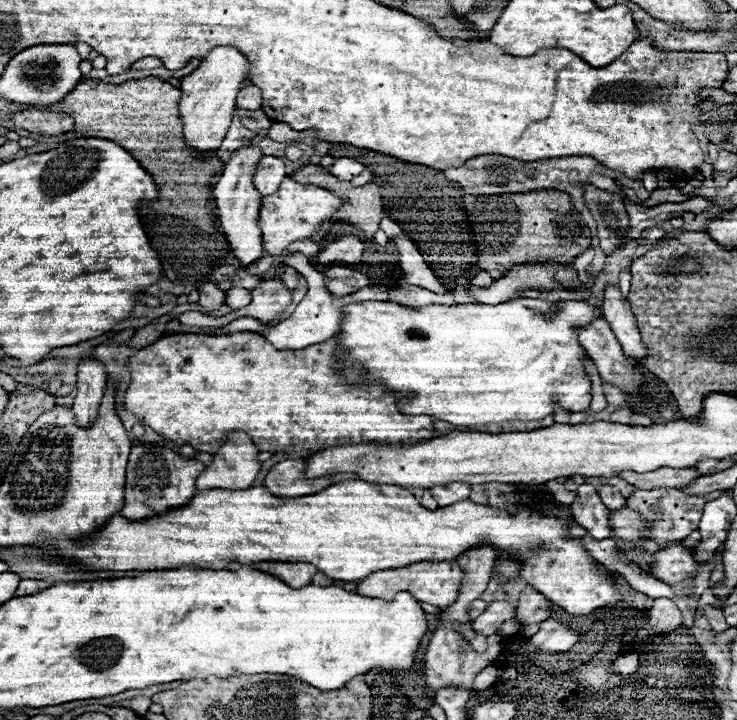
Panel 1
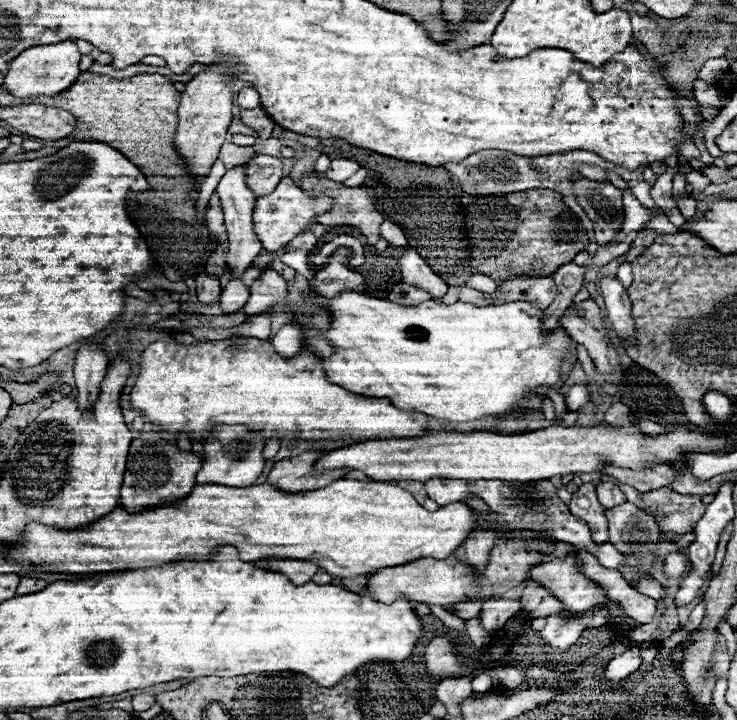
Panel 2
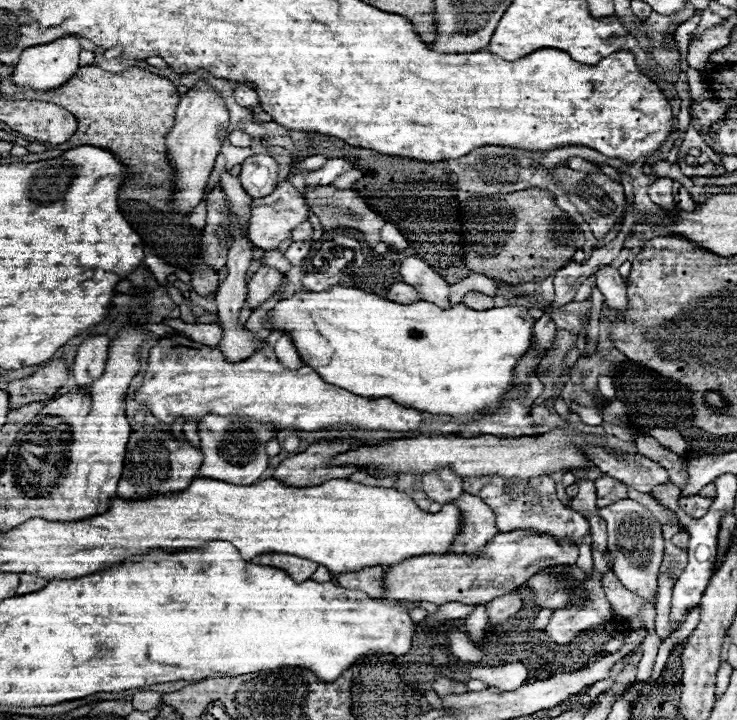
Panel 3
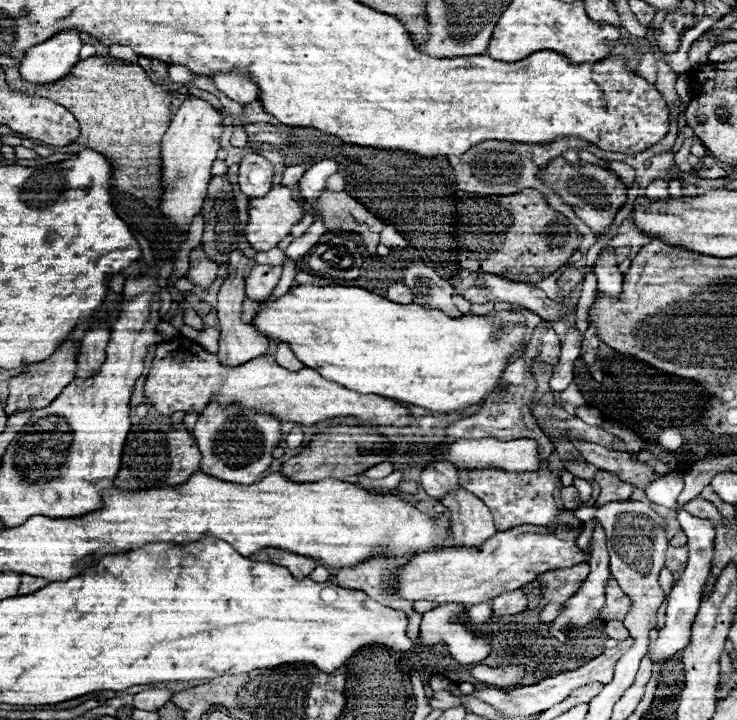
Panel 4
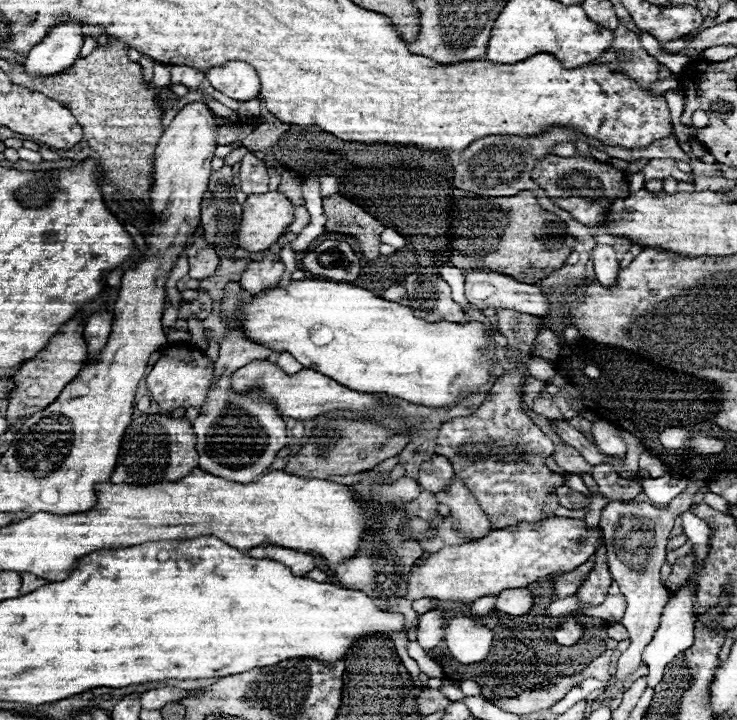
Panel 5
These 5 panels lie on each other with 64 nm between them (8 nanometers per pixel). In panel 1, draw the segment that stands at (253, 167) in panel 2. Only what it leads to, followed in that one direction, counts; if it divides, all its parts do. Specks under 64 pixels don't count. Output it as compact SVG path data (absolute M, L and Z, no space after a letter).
M262 156L262 160L256 164L256 172L254 172L254 186L256 190L266 196L278 190L280 182L286 178L286 170L284 170L284 162L282 158L276 156Z

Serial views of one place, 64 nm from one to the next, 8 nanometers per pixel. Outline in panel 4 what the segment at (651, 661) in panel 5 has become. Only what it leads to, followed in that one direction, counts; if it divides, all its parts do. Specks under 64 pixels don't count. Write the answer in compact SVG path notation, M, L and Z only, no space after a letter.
M678 510L678 520L682 530L688 536L688 548L690 548L690 556L688 556L688 564L686 570L682 574L682 578L678 580L678 584L672 588L670 596L668 596L668 604L666 604L666 622L664 628L658 632L658 640L652 644L650 648L650 660L654 664L652 668L652 678L658 678L660 668L658 662L666 662L670 660L676 652L684 650L690 642L690 628L694 622L694 616L700 608L700 596L702 596L702 586L710 574L710 562L712 562L712 554L714 554L714 526L710 520L702 520L702 518L694 518L692 514L688 514L686 510Z

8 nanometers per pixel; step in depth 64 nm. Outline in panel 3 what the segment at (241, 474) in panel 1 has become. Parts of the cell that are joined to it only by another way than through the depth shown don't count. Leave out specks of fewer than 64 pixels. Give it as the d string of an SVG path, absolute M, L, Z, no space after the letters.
M208 414L198 424L198 438L204 454L204 462L198 472L200 478L250 486L268 468L270 458L266 454L266 444L276 438L276 428L268 428L268 424L260 424L258 420L224 420L224 416Z

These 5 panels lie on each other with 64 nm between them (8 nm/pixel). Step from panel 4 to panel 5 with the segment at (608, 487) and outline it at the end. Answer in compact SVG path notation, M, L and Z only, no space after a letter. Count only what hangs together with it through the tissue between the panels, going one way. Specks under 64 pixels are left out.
M596 464L596 468L592 468L590 474L596 480L600 494L608 500L632 500L642 492L640 482L618 476L614 468L608 468L608 464Z

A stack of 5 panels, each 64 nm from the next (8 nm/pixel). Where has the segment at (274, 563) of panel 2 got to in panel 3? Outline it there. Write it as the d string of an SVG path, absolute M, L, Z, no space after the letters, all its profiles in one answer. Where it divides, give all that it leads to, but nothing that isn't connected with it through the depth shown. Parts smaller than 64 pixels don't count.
M274 552L254 556L252 562L264 564L264 566L274 566L274 568L284 568L294 578L294 582L308 580L318 568L318 564L312 562L312 560L304 560L304 558L298 558L298 556L280 556L280 554L274 554Z

